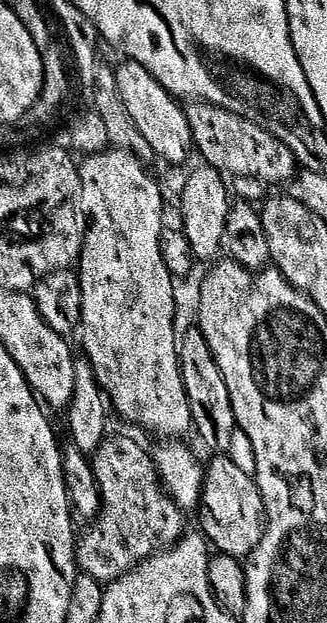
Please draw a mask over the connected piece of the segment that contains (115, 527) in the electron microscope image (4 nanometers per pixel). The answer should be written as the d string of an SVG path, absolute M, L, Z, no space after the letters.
M109 436L91 455L90 461L104 503L96 521L85 529L88 530L85 534L83 531L79 539L76 560L83 573L111 584L185 537L186 510L165 490L155 457L142 443L132 438Z

